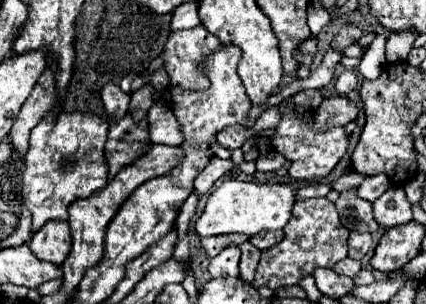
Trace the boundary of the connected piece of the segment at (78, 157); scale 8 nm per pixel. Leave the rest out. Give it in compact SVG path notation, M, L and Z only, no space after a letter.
M50 111L30 135L30 147L24 155L24 205L32 213L32 233L48 221L68 221L68 207L76 199L86 199L102 191L108 183L108 167L104 163L104 143L108 123L86 113L54 113Z

